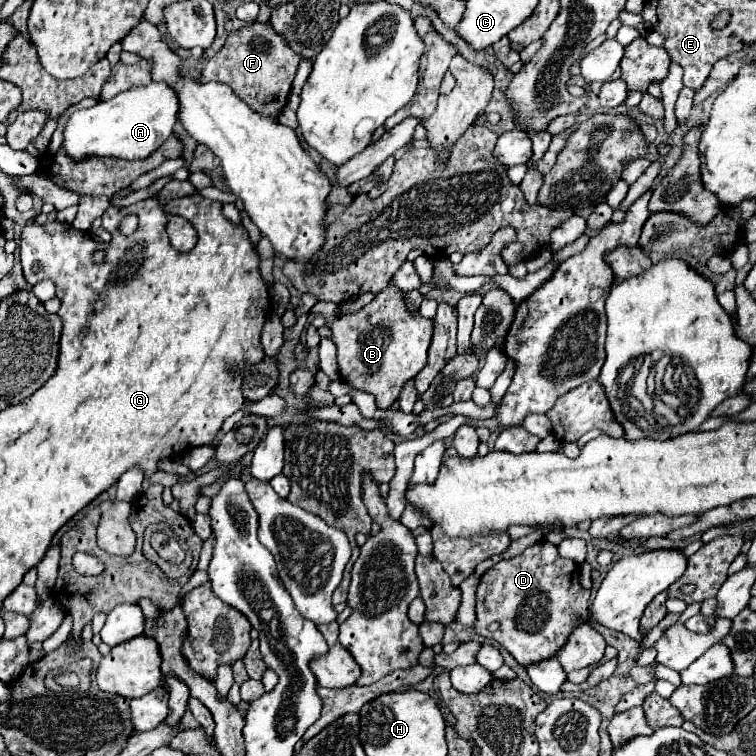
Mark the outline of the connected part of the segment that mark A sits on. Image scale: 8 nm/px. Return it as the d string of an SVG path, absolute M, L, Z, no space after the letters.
M150 83L146 87L134 87L132 91L118 93L116 97L108 101L98 101L90 109L74 111L64 123L62 149L76 163L88 157L120 157L120 159L130 159L130 161L146 159L172 135L172 127L176 121L178 121L178 97L174 95L174 89L166 87L166 83Z

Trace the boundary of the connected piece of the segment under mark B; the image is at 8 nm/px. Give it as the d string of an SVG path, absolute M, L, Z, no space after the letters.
M394 285L382 293L376 295L372 303L362 307L360 311L352 315L342 315L330 325L334 333L334 343L338 349L338 371L344 383L352 385L358 391L366 391L376 397L378 409L388 409L400 395L406 381L414 379L426 365L426 351L430 347L432 339L432 321L418 315L410 315L406 311L406 305L402 301L402 291L398 291Z

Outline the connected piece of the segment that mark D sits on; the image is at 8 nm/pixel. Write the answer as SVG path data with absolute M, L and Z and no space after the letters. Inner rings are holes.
M540 539L532 547L528 547L522 555L516 555L512 559L504 559L490 567L482 577L476 593L476 623L474 631L490 641L496 641L502 649L506 649L520 665L526 667L530 661L538 659L550 659L554 657L554 651L562 647L562 641L568 639L570 627L566 627L566 619L570 615L586 615L590 591L582 589L580 585L580 565L560 557L556 545L552 545L546 539ZM490 621L498 621L496 631L488 631Z

